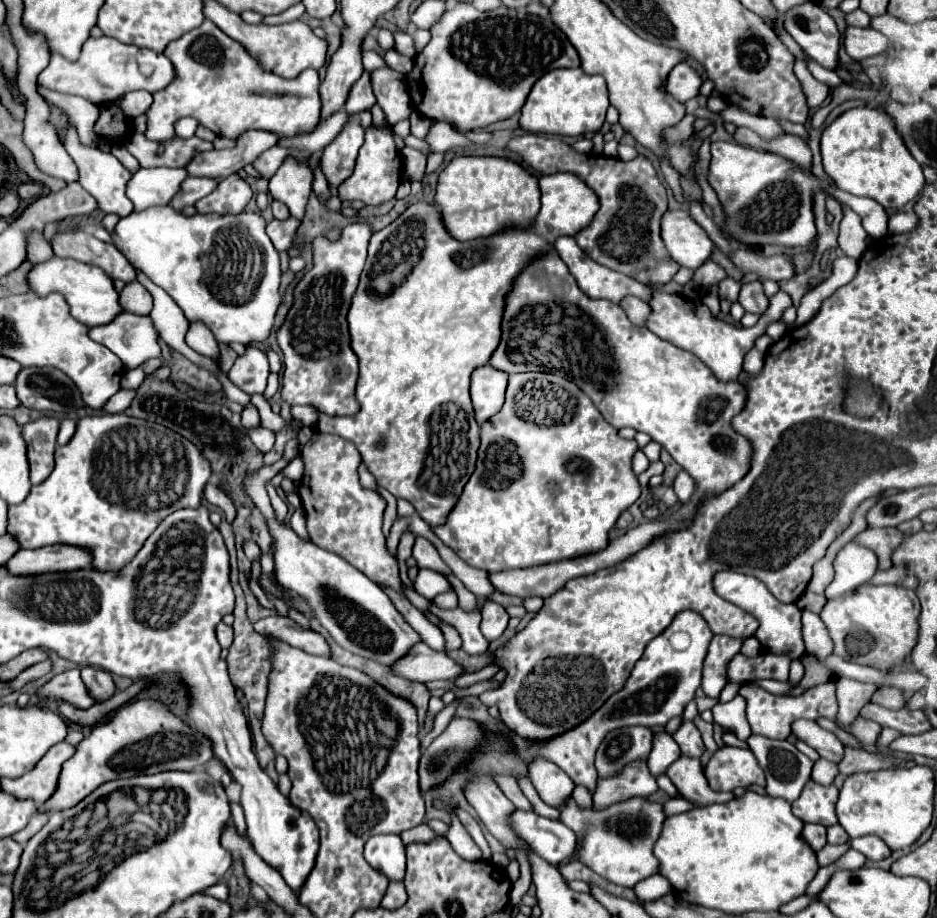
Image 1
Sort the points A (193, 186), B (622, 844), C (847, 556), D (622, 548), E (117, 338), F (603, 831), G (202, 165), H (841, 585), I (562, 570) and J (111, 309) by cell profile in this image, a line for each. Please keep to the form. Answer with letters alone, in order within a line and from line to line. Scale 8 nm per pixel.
A
B F
C H
D I
E
G
J

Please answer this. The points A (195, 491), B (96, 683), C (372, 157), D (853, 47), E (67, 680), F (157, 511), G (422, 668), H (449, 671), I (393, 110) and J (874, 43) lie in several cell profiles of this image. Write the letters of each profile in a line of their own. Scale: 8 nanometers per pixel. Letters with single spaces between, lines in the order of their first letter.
A F
B
C
D J
E
G H
I

